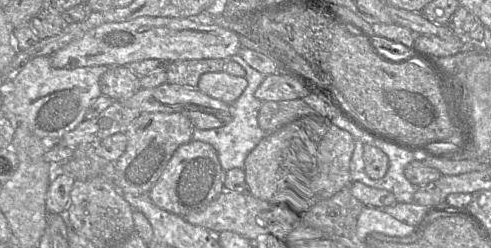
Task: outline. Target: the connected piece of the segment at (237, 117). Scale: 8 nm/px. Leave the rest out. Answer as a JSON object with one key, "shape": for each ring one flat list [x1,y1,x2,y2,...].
{"shape":[[238,54,231,56,230,60,238,63,245,70,247,87,240,97,230,104,230,121,227,124,215,129,203,130,195,128,192,136,192,140,202,141,214,147,220,165,225,172,234,168,244,170,246,157,264,138,264,132,258,125,258,114,262,106,262,101,255,97,255,91,263,82,265,75,252,68]]}

